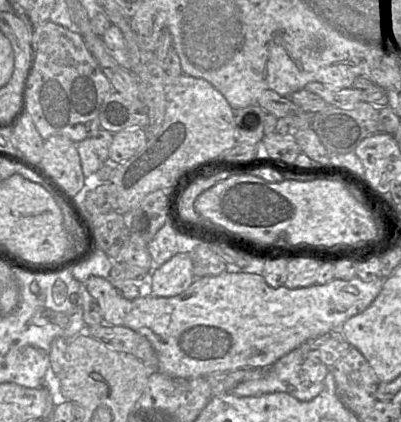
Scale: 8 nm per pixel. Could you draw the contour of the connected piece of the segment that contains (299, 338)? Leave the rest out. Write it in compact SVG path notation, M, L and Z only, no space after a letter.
M226 270L219 275L195 278L192 284L184 292L176 296L156 297L153 295L143 295L135 299L126 299L117 292L116 288L107 278L91 276L84 282L87 291L94 298L101 310L104 323L117 326L126 326L145 336L151 342L157 354L157 370L173 377L182 378L205 376L213 372L224 372L240 368L268 368L281 357L293 349L299 347L306 341L322 336L333 330L340 330L342 325L350 317L363 312L371 305L371 303L381 292L383 284L383 278L378 278L371 281L364 281L358 277L353 277L349 280L334 278L325 284L313 284L307 287L290 289L285 286L271 287L266 283L264 277L260 274L248 273L238 270Z

